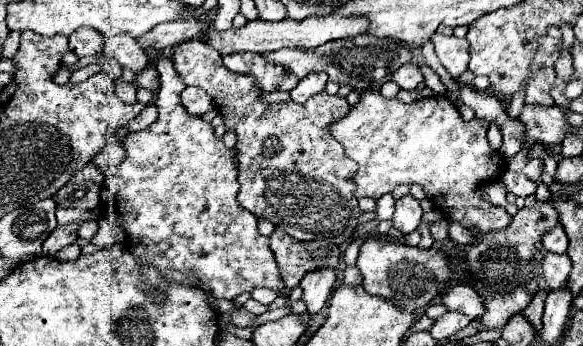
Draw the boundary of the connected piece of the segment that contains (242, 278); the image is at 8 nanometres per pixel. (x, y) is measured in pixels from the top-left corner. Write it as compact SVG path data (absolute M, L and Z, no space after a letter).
M158 52L158 64L156 64L156 70L160 72L160 82L162 82L162 88L156 96L156 106L158 106L158 120L148 126L146 130L140 130L140 132L132 132L124 138L124 152L126 152L126 158L116 166L116 172L112 176L106 178L104 182L104 188L102 188L102 200L100 200L100 214L104 218L110 218L112 222L116 222L124 232L126 232L126 248L128 252L132 252L140 262L144 264L150 264L150 266L156 266L156 270L168 280L168 282L174 282L174 284L184 284L184 286L192 286L192 288L202 288L204 292L212 294L214 298L226 298L226 300L232 300L236 298L238 294L242 292L252 292L254 288L272 288L276 292L282 292L284 288L284 282L280 278L280 272L278 272L278 266L276 266L276 260L274 260L274 254L268 246L268 238L260 236L258 234L258 220L256 216L252 216L248 210L244 210L238 202L236 202L236 196L238 196L238 190L240 190L240 184L236 180L238 176L238 164L236 164L236 148L226 148L222 138L218 138L214 134L214 128L204 122L200 116L194 116L194 114L188 114L186 108L182 106L180 102L180 94L182 90L186 88L186 84L180 80L178 72L174 70L172 62L166 60L162 56L162 52Z

